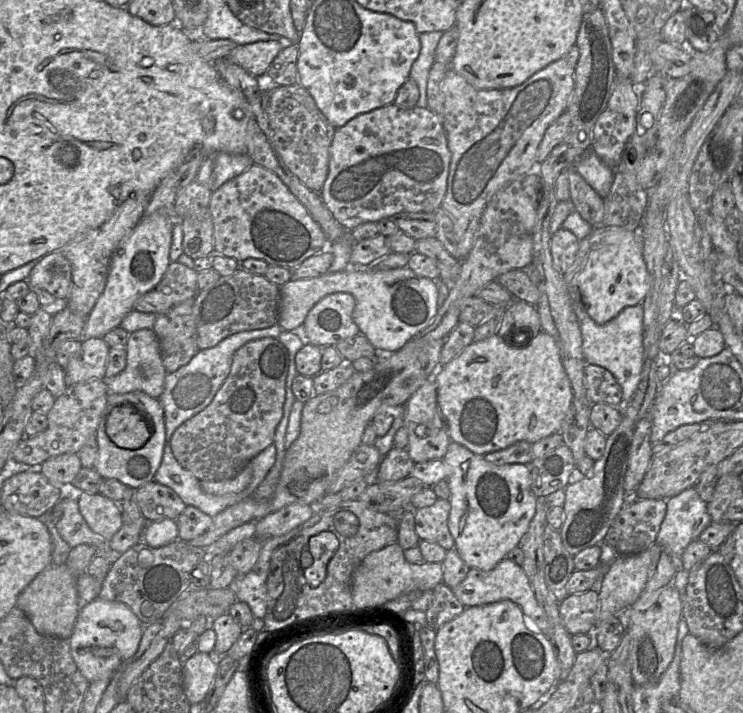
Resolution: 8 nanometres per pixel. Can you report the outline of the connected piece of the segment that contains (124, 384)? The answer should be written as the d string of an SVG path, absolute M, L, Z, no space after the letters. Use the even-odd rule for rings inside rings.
M141 329L129 333L126 345L126 366L118 375L103 378L108 394L144 392L158 399L164 390L167 372L163 366L159 342L152 329Z

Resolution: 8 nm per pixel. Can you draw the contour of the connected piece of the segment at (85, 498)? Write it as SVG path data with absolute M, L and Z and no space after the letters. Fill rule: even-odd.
M79 492L79 511L90 529L108 542L123 525L120 504L97 493Z

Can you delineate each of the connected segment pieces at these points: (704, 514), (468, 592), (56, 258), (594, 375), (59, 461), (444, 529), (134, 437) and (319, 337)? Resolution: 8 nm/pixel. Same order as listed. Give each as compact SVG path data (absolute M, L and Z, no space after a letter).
M690 487L666 500L666 514L655 543L671 556L676 572L684 569L681 556L685 548L711 524L707 503Z
M507 557L489 571L470 568L464 580L453 588L452 591L464 607L480 606L502 600L510 600L520 606L523 614L530 617L539 627L541 633L546 635L549 639L550 623L544 609L537 602L534 591L522 567Z
M60 251L47 254L31 270L28 283L30 290L40 288L58 300L67 300L72 287L71 264Z
M586 364L584 384L591 404L605 403L614 407L623 407L622 389L613 374L605 368Z
M62 454L49 458L40 466L40 472L60 490L69 490L82 468L78 454Z
M439 498L431 506L414 510L415 531L419 539L437 543L446 551L453 549L455 542L448 528L450 510L449 500Z
M133 404L114 407L106 418L106 434L119 448L139 449L150 438L149 423Z
M345 292L322 298L308 312L303 323L309 343L318 347L335 346L360 334L352 318L355 305L355 298Z

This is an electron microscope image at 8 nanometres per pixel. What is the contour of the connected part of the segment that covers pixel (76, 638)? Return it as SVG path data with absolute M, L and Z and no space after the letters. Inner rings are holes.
M99 597L82 608L68 639L71 656L81 674L92 682L111 676L133 659L143 633L143 625L132 610L121 602Z

